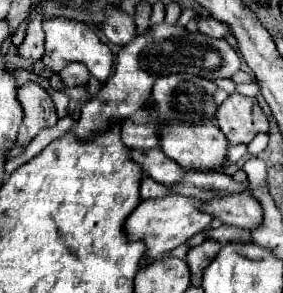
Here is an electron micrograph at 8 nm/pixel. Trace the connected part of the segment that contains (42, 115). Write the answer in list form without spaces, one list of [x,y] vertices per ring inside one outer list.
[[[36,82],[20,86],[16,92],[16,100],[22,104],[22,110],[24,110],[24,120],[18,130],[16,144],[26,148],[42,128],[54,126],[58,122],[58,116],[56,116],[52,98]]]

